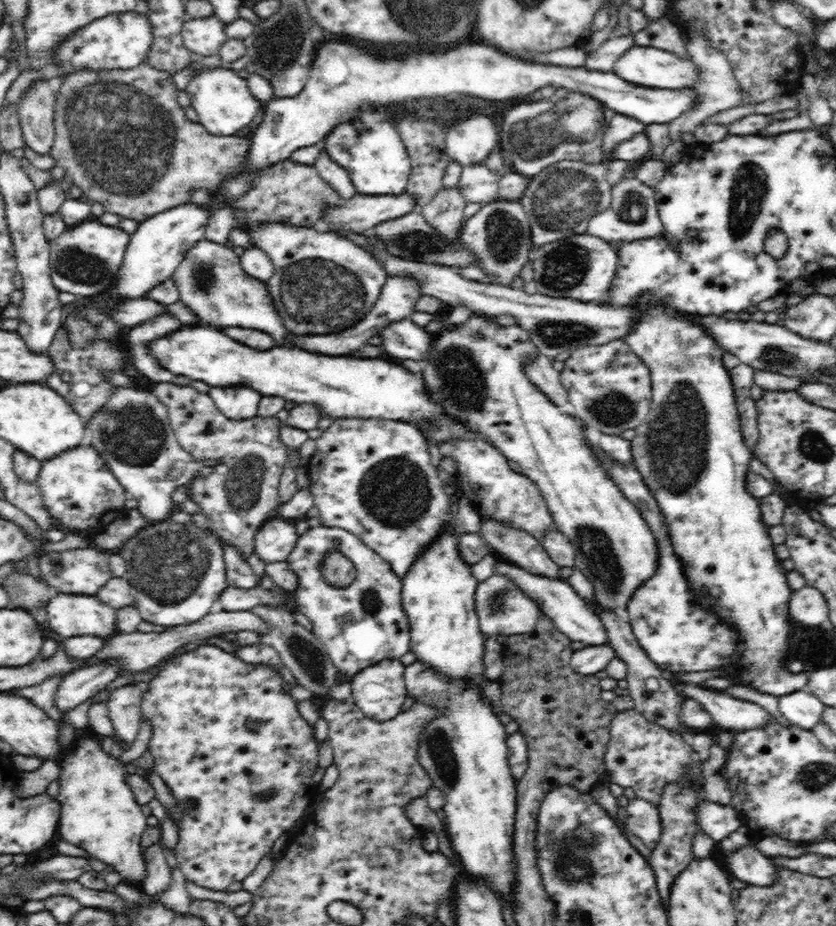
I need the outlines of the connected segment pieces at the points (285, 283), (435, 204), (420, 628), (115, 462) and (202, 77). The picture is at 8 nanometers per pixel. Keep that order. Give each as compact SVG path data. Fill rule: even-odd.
M260 224L246 228L250 239L271 258L274 265L273 278L268 280L268 292L276 312L284 326L300 335L328 334L356 324L364 314L372 310L380 292L389 278L384 265L364 248L355 245L346 237L334 232L319 232L313 227L292 226L291 224Z
M459 186L451 189L443 187L440 188L440 192L434 194L434 198L426 206L420 208L420 213L442 238L452 242L461 234L466 220L464 217L466 204Z
M442 534L438 541L417 557L410 572L401 579L402 602L410 626L410 651L419 660L451 680L472 678L484 670L484 633L481 632L475 611L475 592L479 583L471 573L471 566L464 563L458 551L458 534Z
M117 386L105 402L88 420L84 421L87 442L104 459L107 467L121 484L129 498L138 501L138 510L150 524L169 520L172 512L177 509L172 501L172 494L182 486L192 483L198 476L202 464L194 460L192 455L183 449L172 431L170 417L166 405L150 392L134 387Z
M224 66L196 74L185 91L191 100L192 108L198 114L197 122L214 136L235 136L254 120L262 104L250 93L247 80L240 78L238 72Z

